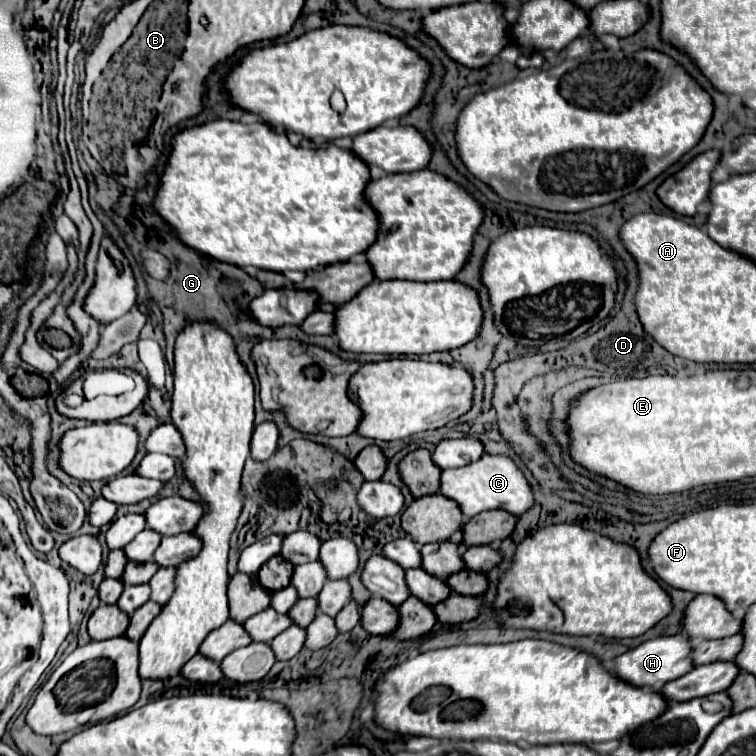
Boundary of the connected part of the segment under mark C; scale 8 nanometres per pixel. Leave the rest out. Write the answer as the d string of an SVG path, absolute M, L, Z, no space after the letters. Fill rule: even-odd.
M482 455L482 459L470 465L444 469L440 475L440 493L458 503L464 519L470 519L490 509L502 509L510 511L512 515L522 515L526 509L534 505L530 485L524 479L522 471L518 471L514 461L504 455Z

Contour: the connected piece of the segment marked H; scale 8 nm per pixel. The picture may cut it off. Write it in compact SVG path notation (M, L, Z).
M672 635L672 637L658 637L658 639L650 639L640 643L638 647L618 655L614 659L614 665L608 669L610 673L614 673L618 679L634 685L634 687L646 687L646 689L656 689L672 679L682 677L684 673L688 673L692 669L692 661L690 661L690 641L684 635Z

